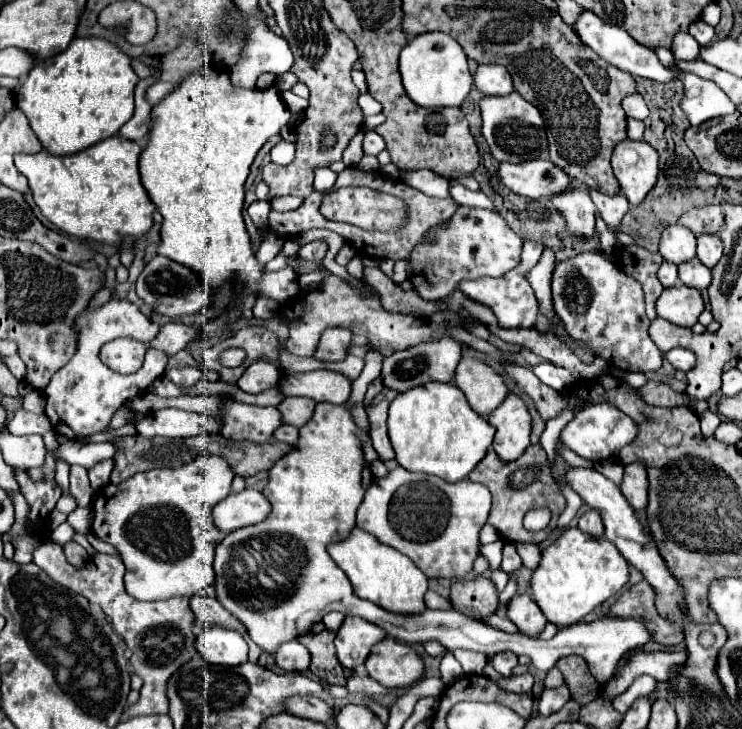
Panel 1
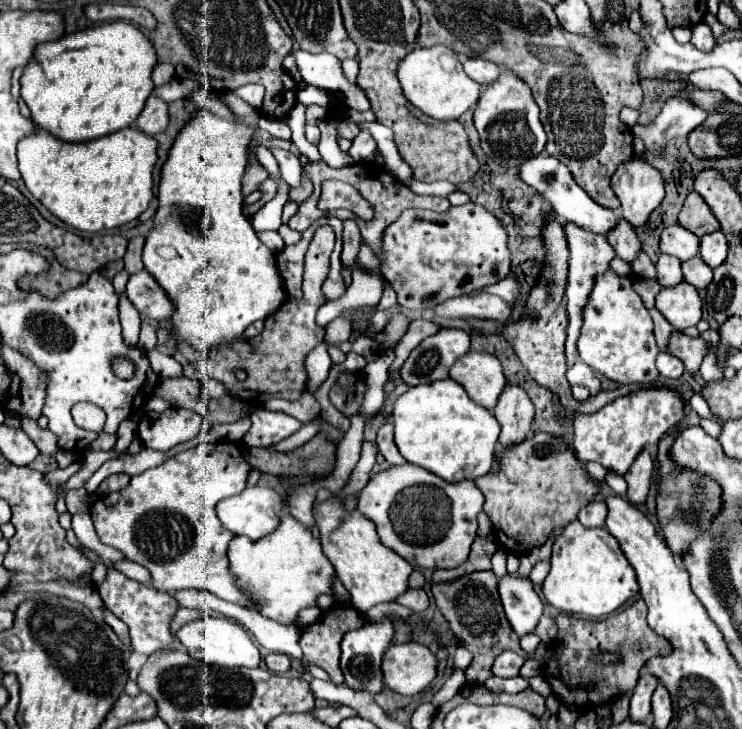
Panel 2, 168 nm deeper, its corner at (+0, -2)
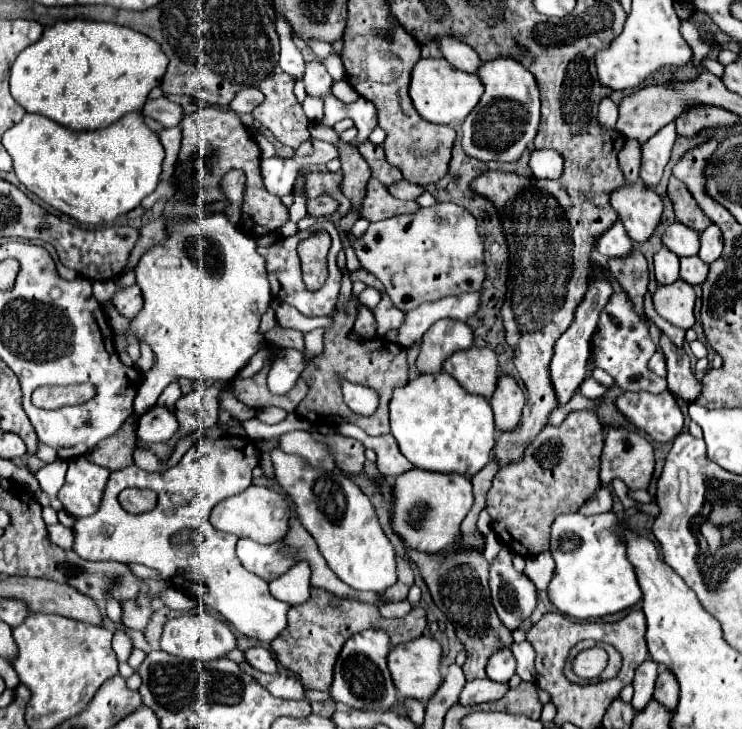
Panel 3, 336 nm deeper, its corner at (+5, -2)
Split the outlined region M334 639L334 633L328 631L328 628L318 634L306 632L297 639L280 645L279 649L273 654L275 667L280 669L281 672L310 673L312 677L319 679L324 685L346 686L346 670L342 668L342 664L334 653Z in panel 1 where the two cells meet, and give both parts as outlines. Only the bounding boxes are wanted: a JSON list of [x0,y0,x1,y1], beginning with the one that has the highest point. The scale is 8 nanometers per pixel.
[[297,628,346,686],[273,639,311,673]]

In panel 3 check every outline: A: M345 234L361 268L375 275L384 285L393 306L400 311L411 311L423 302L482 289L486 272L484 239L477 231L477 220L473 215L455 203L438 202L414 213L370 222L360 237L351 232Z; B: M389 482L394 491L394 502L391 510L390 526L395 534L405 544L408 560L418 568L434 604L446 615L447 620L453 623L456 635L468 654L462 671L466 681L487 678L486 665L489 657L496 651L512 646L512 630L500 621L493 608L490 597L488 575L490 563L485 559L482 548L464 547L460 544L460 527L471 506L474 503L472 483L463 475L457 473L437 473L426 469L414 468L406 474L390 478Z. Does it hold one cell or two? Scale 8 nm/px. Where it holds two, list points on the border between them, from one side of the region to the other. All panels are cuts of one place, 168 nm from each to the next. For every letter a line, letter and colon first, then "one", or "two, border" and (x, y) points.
A: one
B: two, border (460, 534), (449, 546), (433, 553), (418, 550), (409, 544), (405, 545)

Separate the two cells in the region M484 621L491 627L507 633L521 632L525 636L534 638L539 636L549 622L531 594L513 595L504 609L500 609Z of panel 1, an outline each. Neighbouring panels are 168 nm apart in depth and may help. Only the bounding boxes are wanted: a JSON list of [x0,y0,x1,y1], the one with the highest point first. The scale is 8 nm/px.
[[504,594,549,638],[484,609,520,634]]

